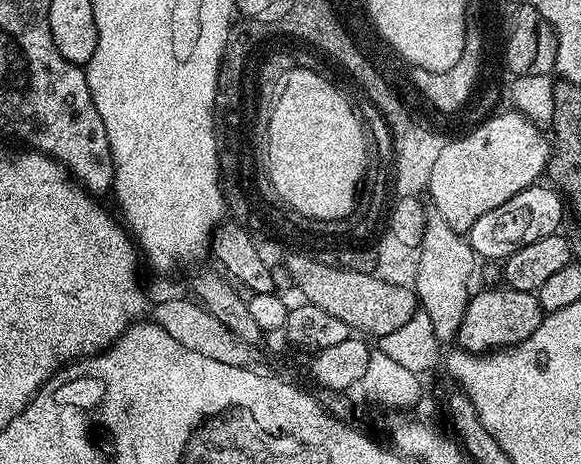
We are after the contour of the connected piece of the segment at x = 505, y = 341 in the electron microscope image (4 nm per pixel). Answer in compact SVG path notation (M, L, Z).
M506 285L498 286L491 287L488 291L476 290L470 296L457 338L460 348L472 353L487 353L492 349L514 347L532 335L537 325L541 325L545 312L536 292L513 289Z

